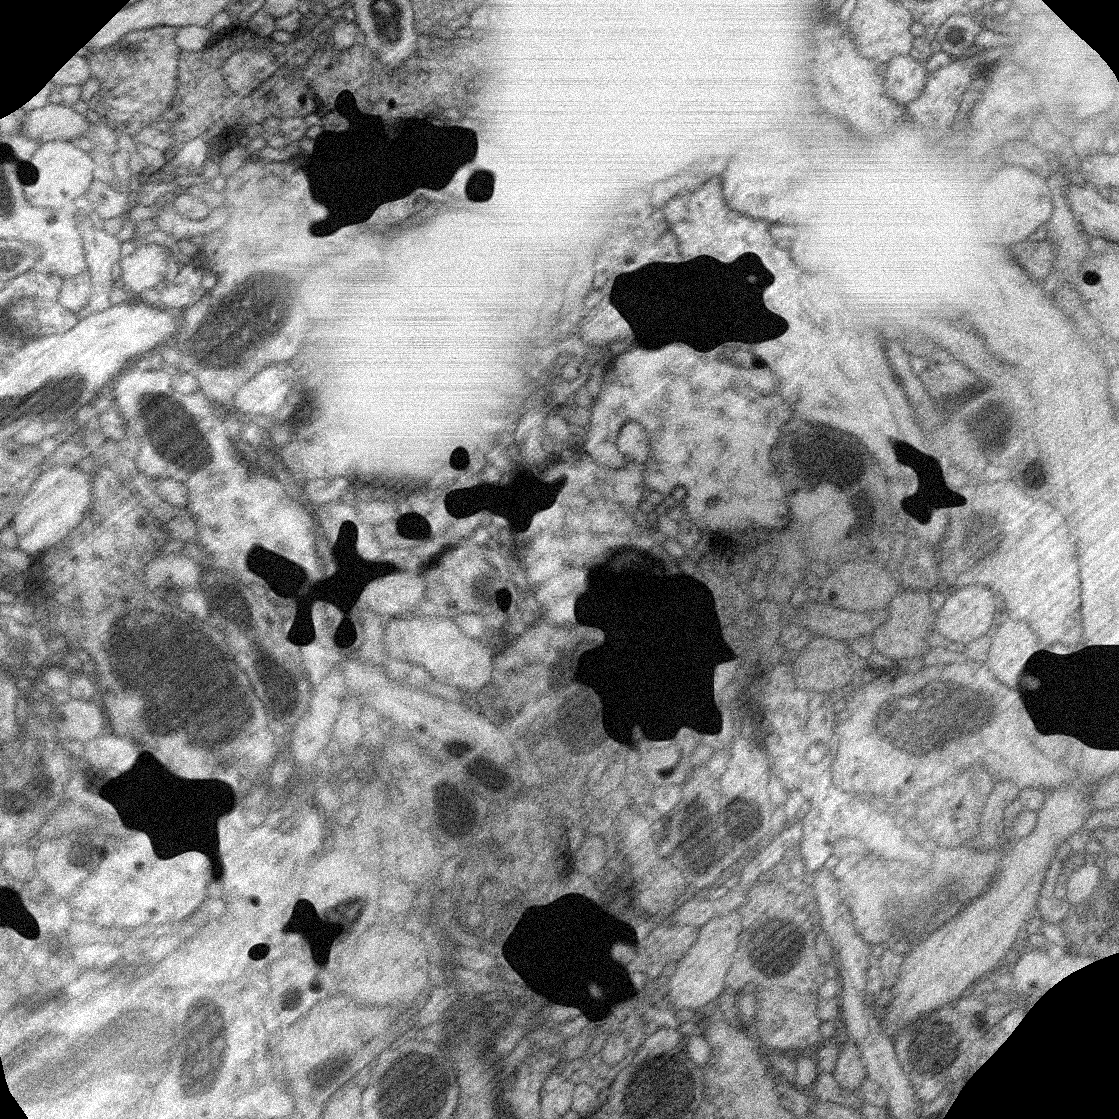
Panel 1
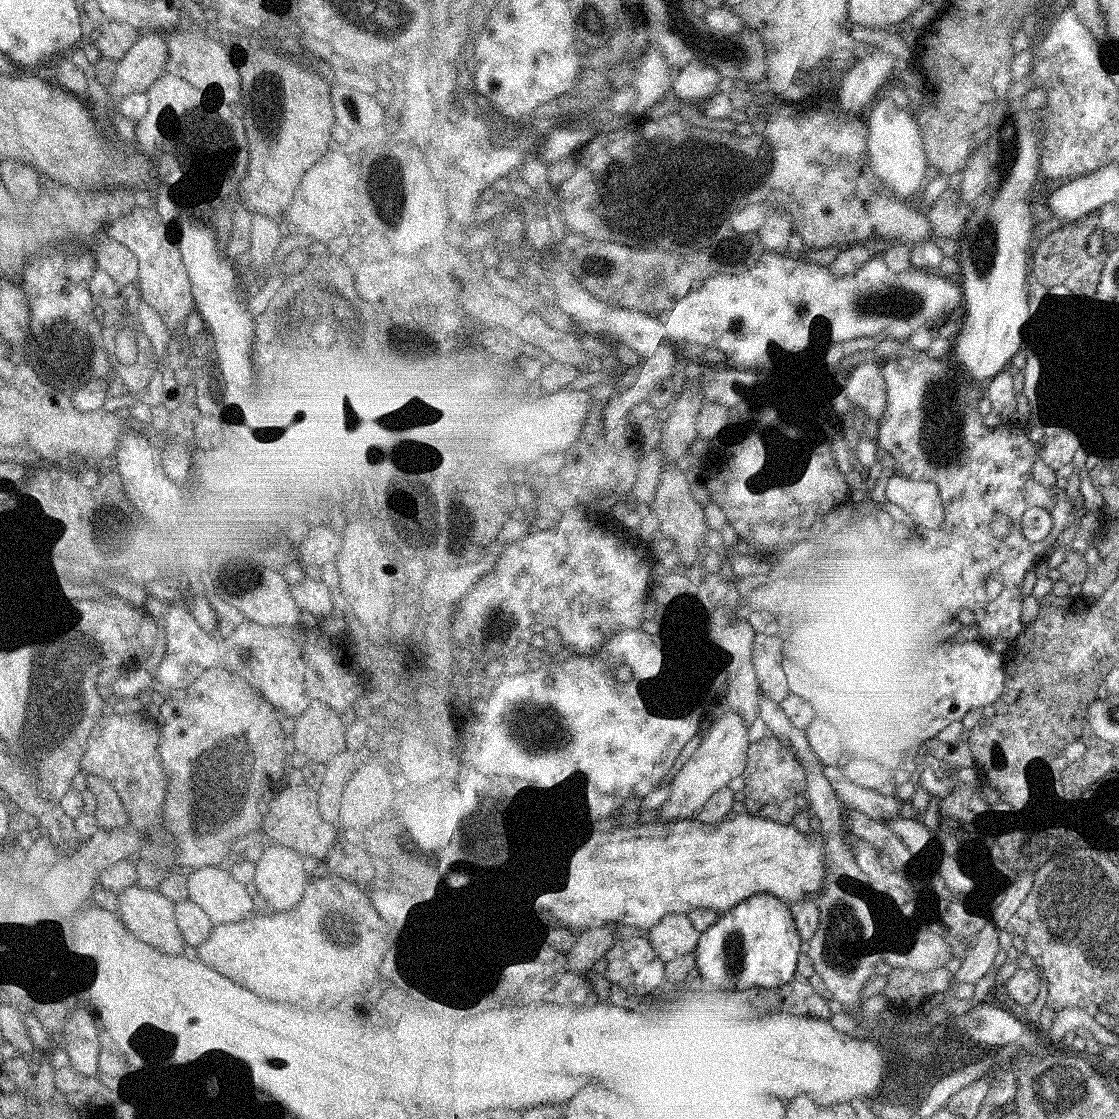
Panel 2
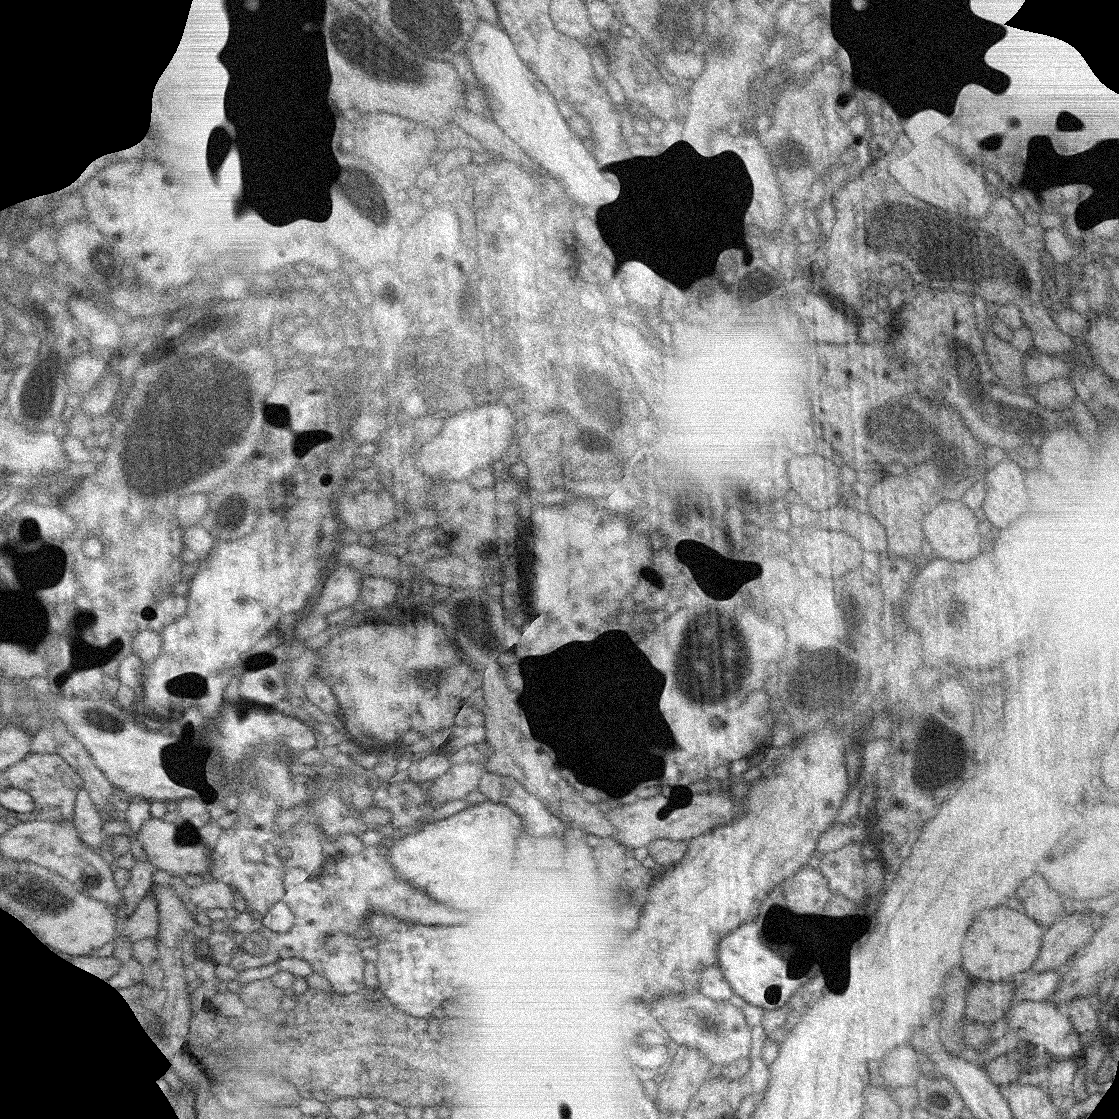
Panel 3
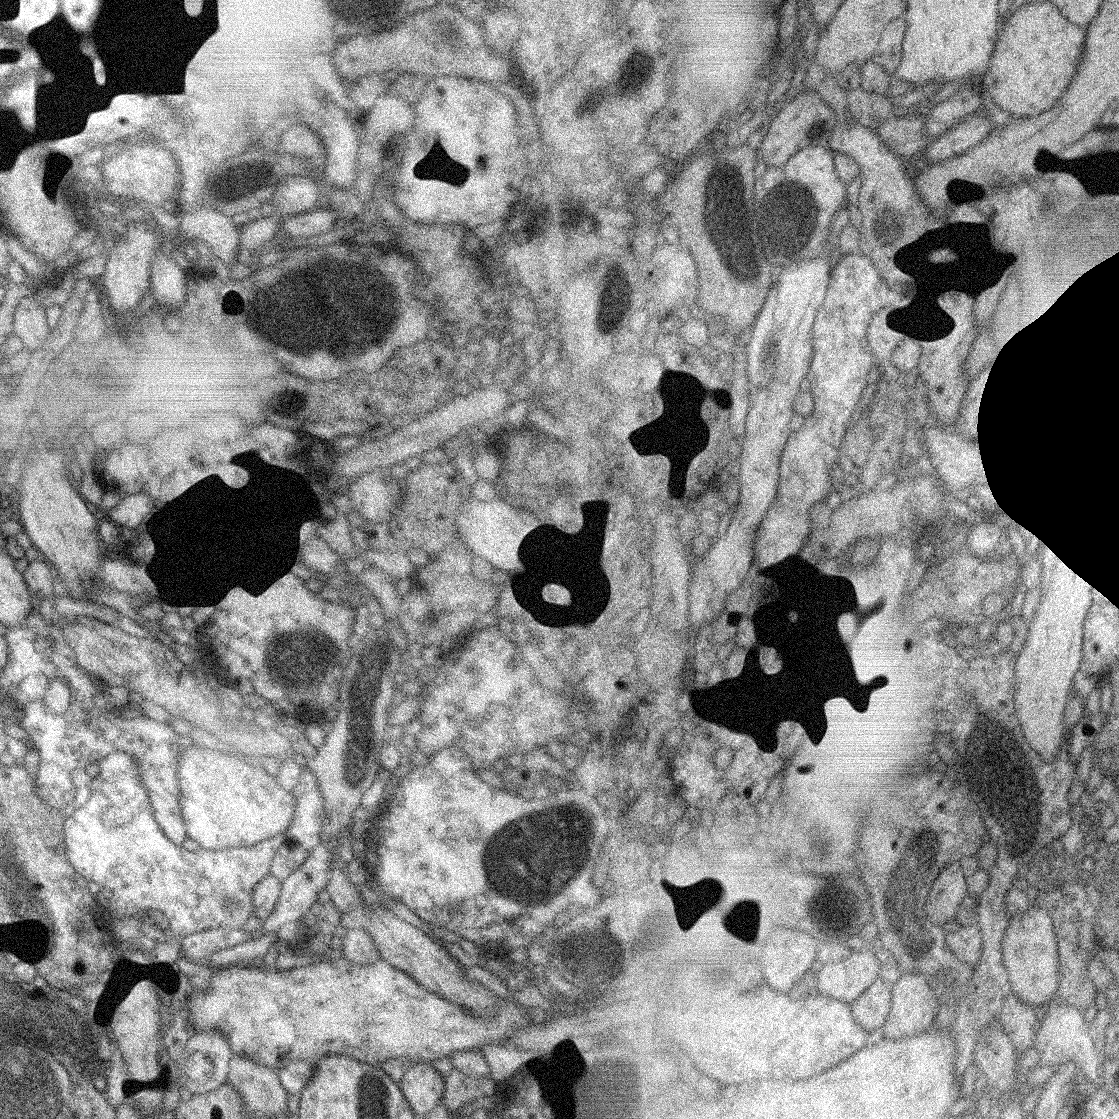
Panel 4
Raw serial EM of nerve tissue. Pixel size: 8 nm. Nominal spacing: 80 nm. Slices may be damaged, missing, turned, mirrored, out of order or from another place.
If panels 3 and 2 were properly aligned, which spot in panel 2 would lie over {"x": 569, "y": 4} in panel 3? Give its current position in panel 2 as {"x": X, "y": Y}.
{"x": 114, "y": 258}

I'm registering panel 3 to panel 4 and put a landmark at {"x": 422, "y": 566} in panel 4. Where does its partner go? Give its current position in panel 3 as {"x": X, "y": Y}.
{"x": 442, "y": 522}

